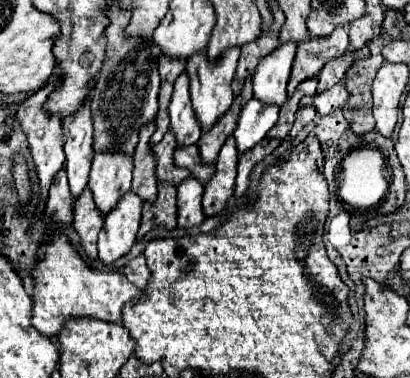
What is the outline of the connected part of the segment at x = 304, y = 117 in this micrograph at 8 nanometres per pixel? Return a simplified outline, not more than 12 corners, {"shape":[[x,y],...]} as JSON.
{"shape":[[304,106],[296,112],[296,122],[290,130],[294,138],[306,124],[314,120],[316,108]]}

